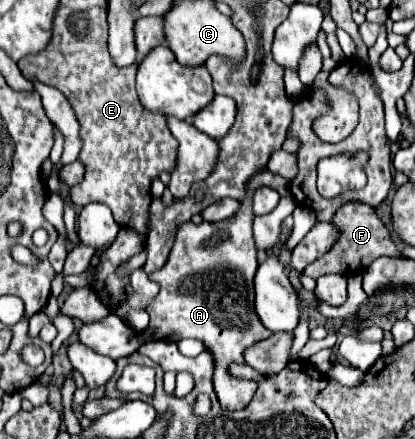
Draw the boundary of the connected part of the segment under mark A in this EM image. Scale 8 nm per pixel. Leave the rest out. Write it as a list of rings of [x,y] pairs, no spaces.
[[[267,168],[247,182],[247,194],[239,202],[239,212],[221,222],[185,222],[179,226],[169,260],[149,278],[161,284],[161,292],[145,308],[151,316],[151,340],[179,342],[183,338],[201,340],[215,356],[213,384],[223,410],[239,410],[251,402],[257,384],[245,378],[233,378],[227,368],[231,362],[245,362],[243,350],[271,336],[263,328],[253,308],[253,276],[257,272],[257,248],[253,244],[253,192],[261,186],[275,189],[287,196],[287,180]]]

